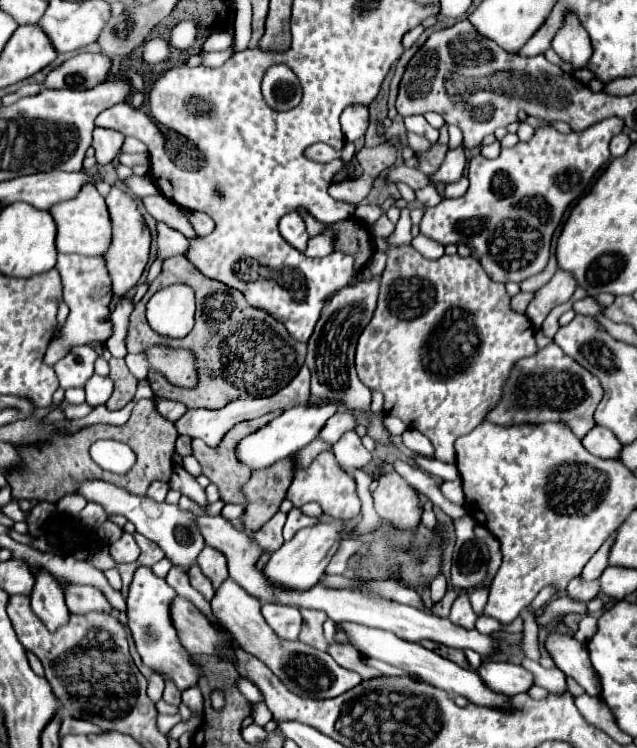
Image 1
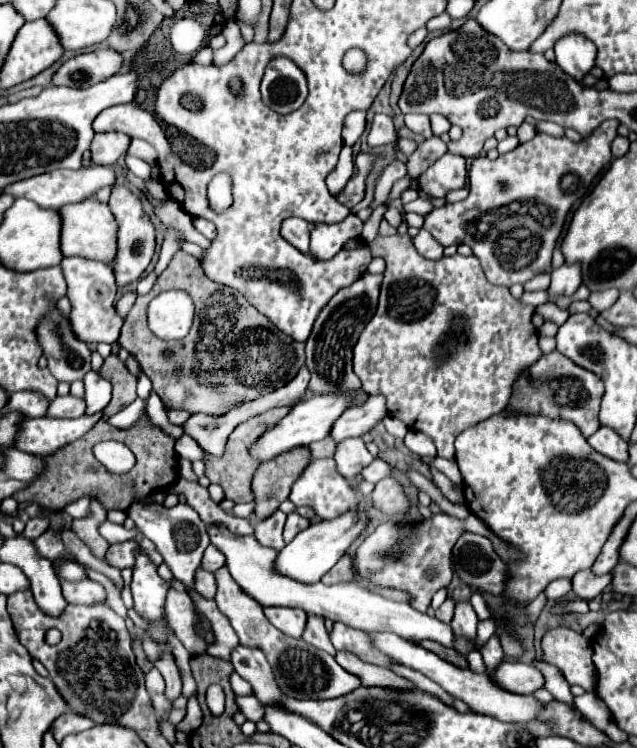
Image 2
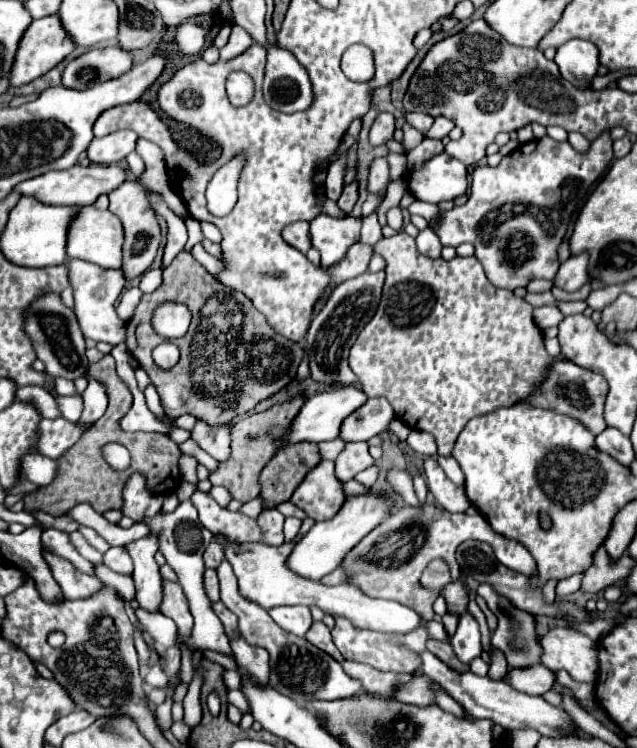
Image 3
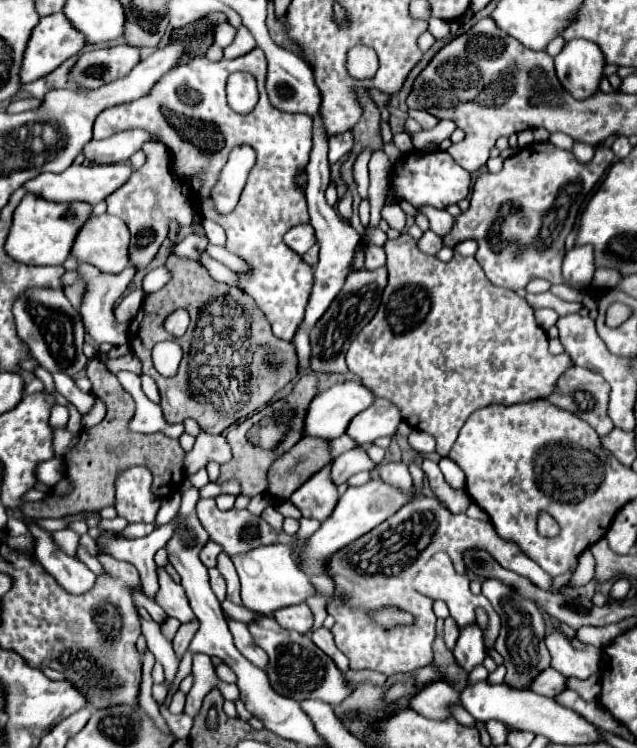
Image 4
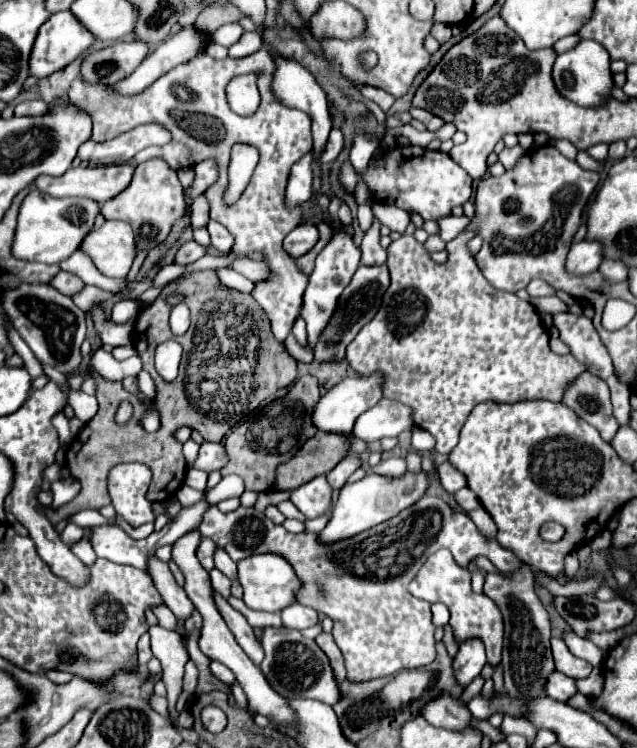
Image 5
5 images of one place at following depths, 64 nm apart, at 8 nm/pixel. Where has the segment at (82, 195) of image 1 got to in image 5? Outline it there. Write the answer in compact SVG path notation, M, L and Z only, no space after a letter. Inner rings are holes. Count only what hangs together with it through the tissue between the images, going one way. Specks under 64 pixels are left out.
M106 220L100 228L94 228L94 230L90 230L84 236L84 240L80 244L80 250L90 256L90 260L94 262L94 266L104 276L124 278L124 274L128 274L128 270L130 270L130 266L134 262L134 256L136 256L132 228L128 226L128 222L122 222L122 220Z

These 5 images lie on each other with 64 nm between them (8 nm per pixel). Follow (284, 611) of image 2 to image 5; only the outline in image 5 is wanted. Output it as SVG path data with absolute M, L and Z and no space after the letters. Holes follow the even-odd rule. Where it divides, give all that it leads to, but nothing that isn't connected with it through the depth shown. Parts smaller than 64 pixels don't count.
M292 604L292 606L284 608L280 612L280 618L286 628L294 628L294 630L304 630L318 622L316 610L310 606L302 606L302 604Z

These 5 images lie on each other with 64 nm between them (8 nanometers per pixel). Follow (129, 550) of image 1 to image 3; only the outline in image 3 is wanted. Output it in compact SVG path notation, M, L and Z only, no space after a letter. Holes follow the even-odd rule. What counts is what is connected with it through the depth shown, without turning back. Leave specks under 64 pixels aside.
M110 548L104 554L104 564L108 568L112 568L114 572L120 572L120 574L126 574L126 576L132 574L132 558L124 548Z

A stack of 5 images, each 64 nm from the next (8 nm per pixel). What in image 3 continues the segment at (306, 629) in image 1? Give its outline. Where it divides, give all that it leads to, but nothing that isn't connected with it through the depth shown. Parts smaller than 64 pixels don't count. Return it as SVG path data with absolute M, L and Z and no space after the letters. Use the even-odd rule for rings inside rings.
M312 622L310 630L306 632L304 638L306 638L310 644L318 646L320 650L324 650L326 654L334 656L338 662L342 662L342 654L336 650L336 646L334 646L334 642L332 642L332 636L330 636L330 630L326 628L324 622Z

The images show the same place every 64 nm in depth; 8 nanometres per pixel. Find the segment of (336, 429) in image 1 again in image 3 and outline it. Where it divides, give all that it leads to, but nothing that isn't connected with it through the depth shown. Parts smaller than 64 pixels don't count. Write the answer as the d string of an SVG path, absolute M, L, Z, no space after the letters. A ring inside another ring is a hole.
M368 398L364 406L354 410L342 422L338 438L344 438L344 442L366 442L368 438L384 432L392 418L394 410L384 398Z

